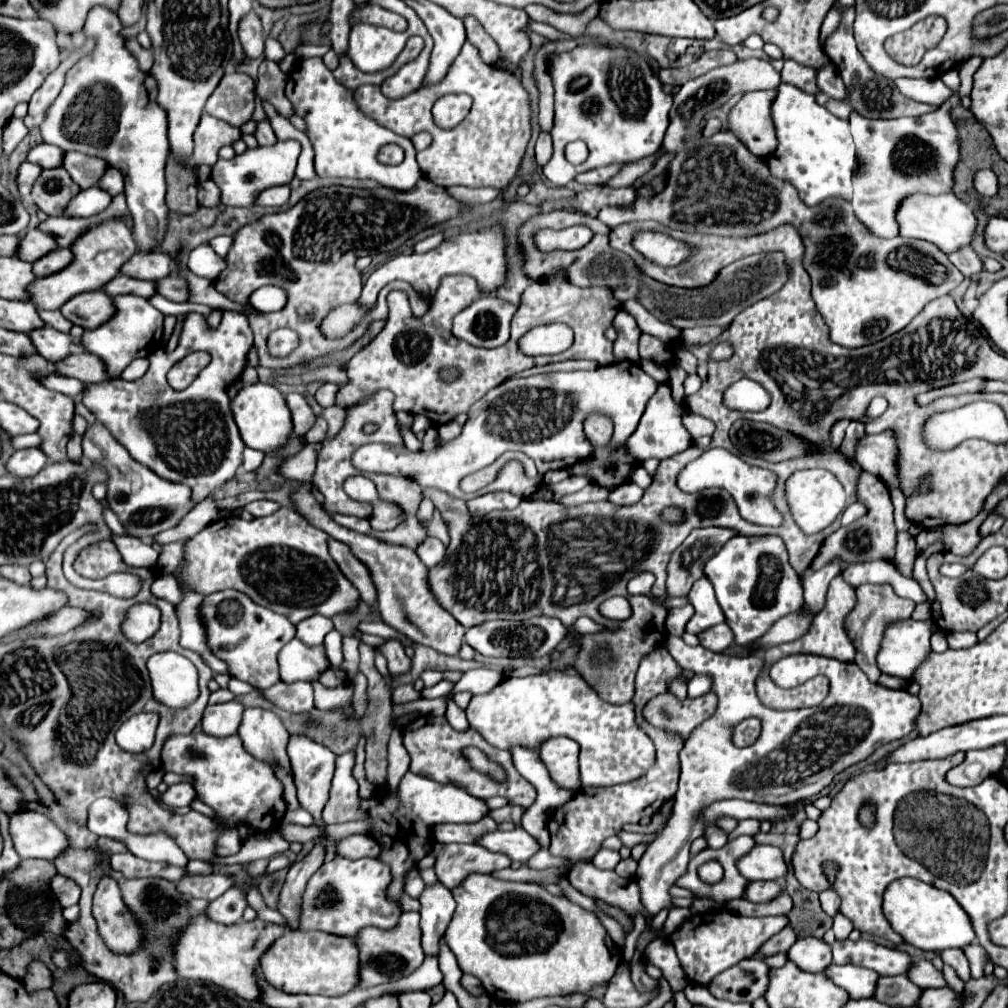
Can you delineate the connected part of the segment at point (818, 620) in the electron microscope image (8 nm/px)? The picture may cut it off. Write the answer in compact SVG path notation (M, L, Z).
M837 575L829 585L827 603L823 607L823 611L813 617L813 623L811 623L809 631L805 635L801 635L799 639L795 639L795 641L781 643L781 645L775 645L775 647L767 649L765 651L765 661L777 661L777 659L781 659L785 655L791 655L791 653L813 653L813 655L827 655L827 657L833 657L833 659L841 659L843 662L853 662L856 650L851 645L851 639L845 631L845 617L853 611L855 603L857 603L855 587L845 583L843 577Z

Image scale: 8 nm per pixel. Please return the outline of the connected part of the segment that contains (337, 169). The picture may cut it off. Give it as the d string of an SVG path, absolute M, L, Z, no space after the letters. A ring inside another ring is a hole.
M321 57L299 59L289 73L285 95L293 103L297 115L307 123L307 135L315 149L315 171L319 177L349 177L349 179L375 179L383 187L407 191L423 175L415 161L415 147L407 137L399 137L365 116L357 106L353 91L333 81L331 69ZM395 143L405 151L405 161L399 165L385 165L377 159L383 145Z

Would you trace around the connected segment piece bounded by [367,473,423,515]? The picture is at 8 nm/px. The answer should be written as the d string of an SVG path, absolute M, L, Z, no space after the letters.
M367 473L367 477L375 479L375 485L377 485L381 499L395 503L401 509L405 509L407 513L415 515L415 511L421 503L421 491L423 491L423 487L419 487L419 483L411 483L411 479L399 479L393 475Z

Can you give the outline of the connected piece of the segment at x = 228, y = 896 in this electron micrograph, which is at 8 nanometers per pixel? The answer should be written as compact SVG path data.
M231 887L231 891L225 891L219 899L209 903L207 917L223 923L223 925L233 925L239 923L243 917L243 911L247 907L247 891L249 887Z

